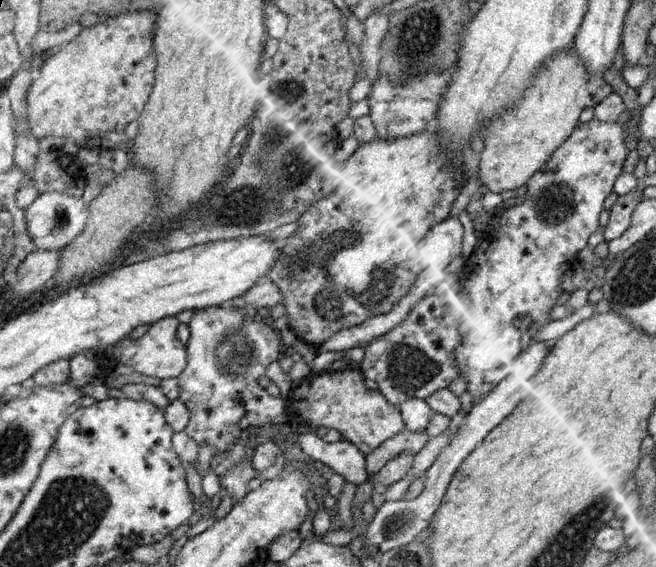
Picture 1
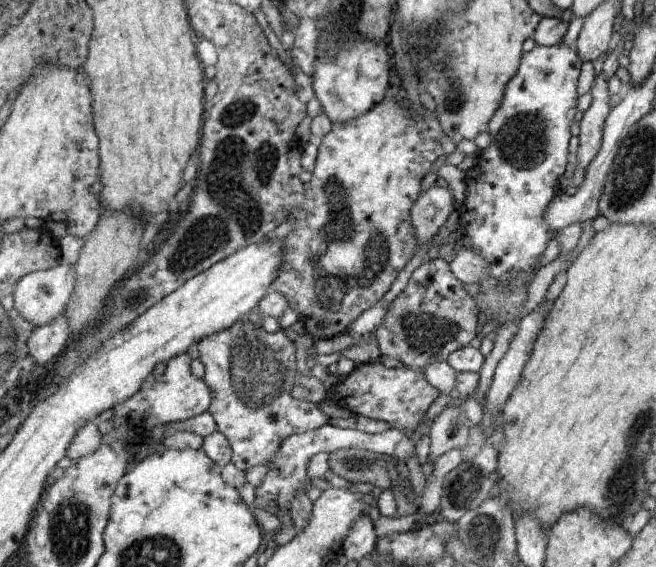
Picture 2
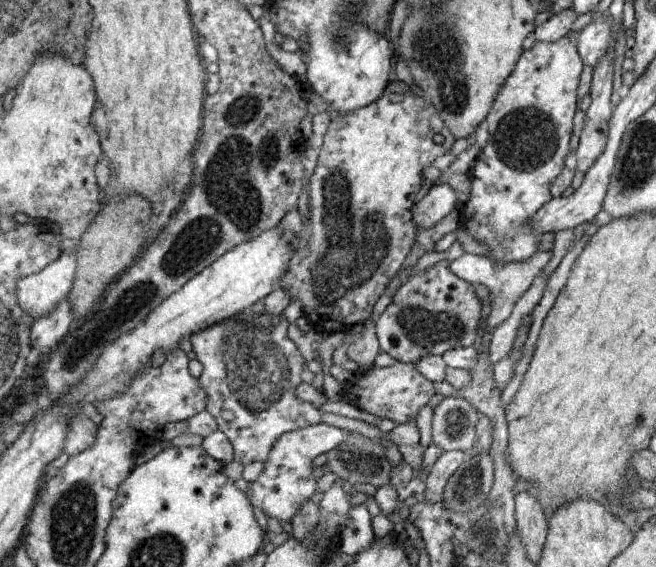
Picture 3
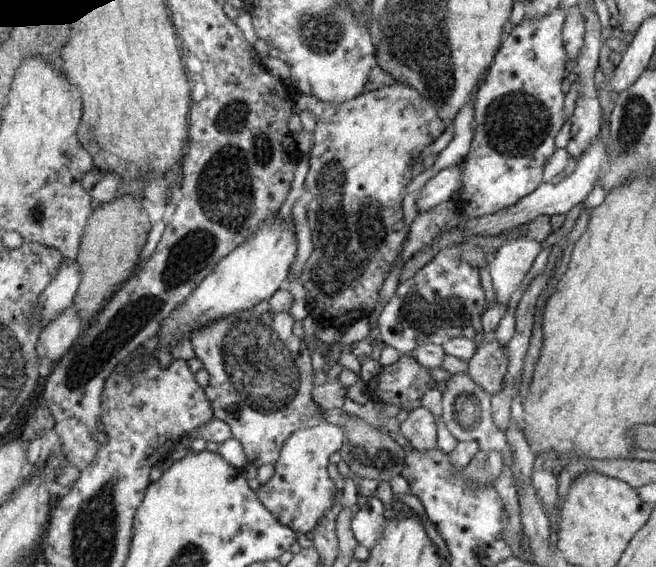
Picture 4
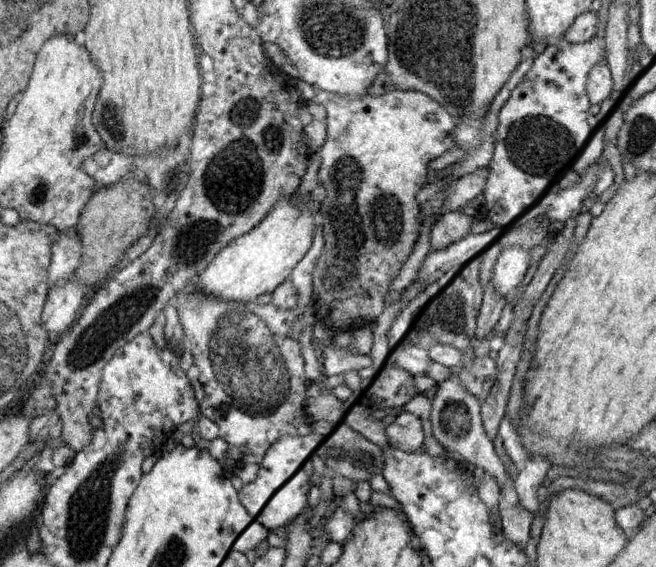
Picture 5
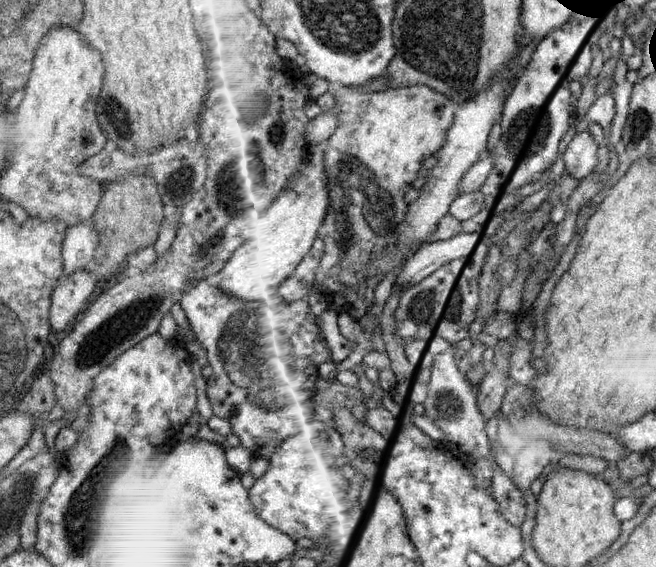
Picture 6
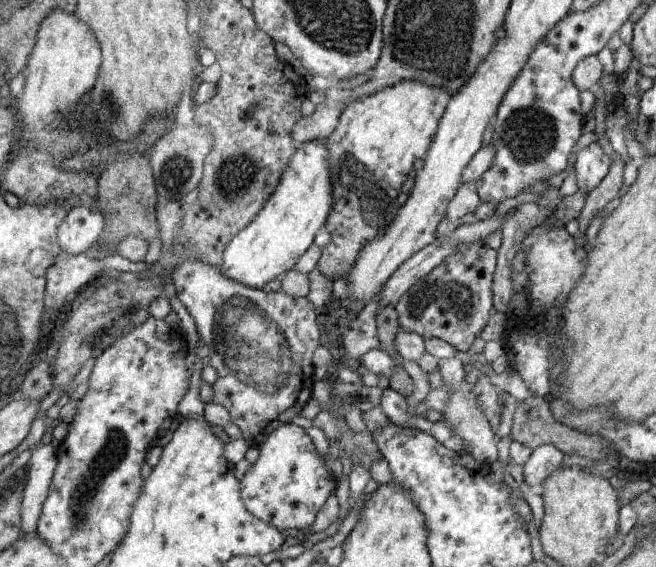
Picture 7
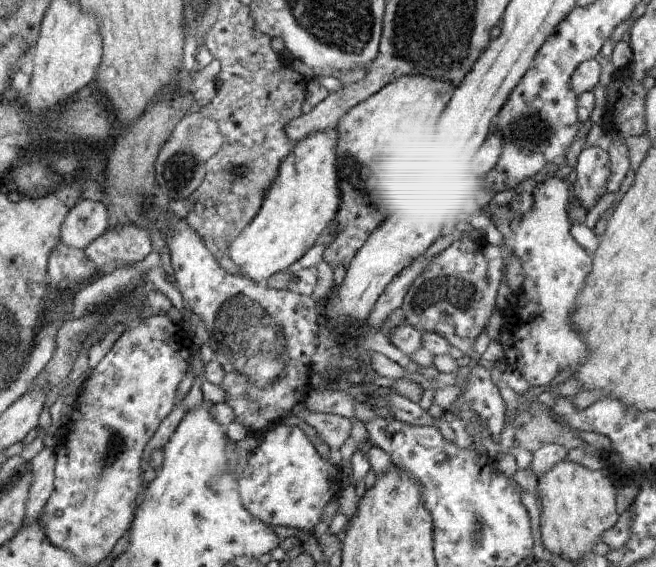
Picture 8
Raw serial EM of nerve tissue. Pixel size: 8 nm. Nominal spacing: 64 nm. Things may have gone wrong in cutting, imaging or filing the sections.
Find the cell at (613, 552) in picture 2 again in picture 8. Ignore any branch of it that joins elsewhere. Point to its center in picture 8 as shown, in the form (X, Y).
(579, 505)

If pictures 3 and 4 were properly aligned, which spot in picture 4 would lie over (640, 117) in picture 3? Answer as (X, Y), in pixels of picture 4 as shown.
(627, 95)

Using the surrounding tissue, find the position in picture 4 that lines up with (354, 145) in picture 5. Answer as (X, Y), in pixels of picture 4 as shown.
(340, 146)

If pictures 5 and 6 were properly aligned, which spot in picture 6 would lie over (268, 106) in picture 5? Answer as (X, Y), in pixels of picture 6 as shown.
(274, 103)

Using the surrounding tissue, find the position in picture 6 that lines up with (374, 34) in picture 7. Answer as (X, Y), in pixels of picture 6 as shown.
(381, 34)

